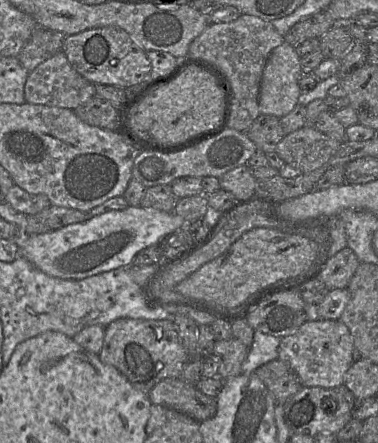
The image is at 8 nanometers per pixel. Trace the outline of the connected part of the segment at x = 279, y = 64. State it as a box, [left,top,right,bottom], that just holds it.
[259,42,301,117]

